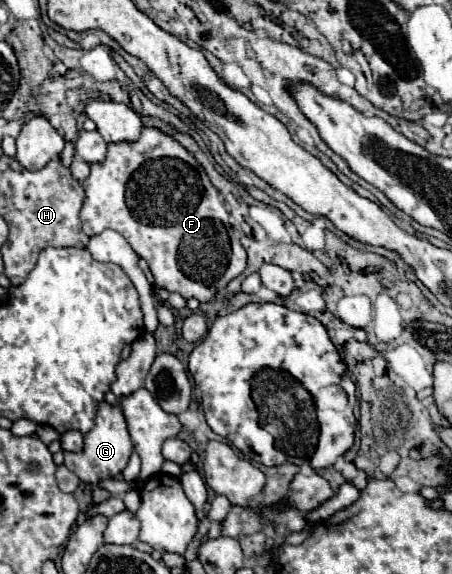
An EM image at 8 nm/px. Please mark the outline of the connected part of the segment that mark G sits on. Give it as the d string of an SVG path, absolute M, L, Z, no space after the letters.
M105 400L97 406L95 426L87 432L85 448L81 452L65 452L65 466L75 472L81 480L109 480L113 474L121 474L133 452L133 442L127 432L125 416L121 406L111 406Z

